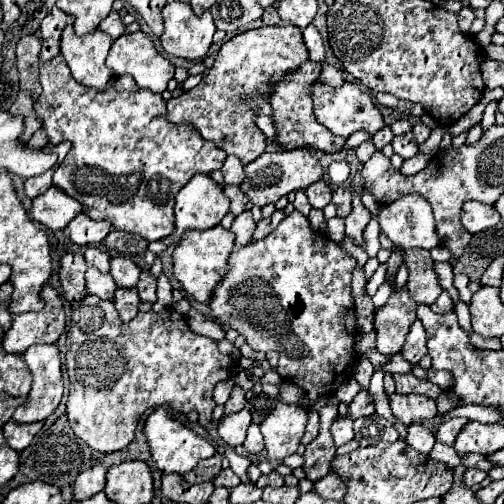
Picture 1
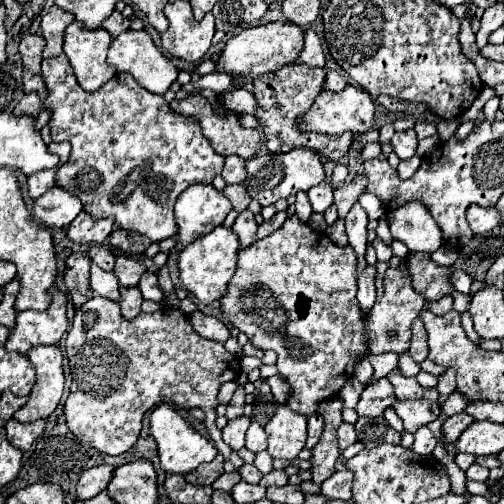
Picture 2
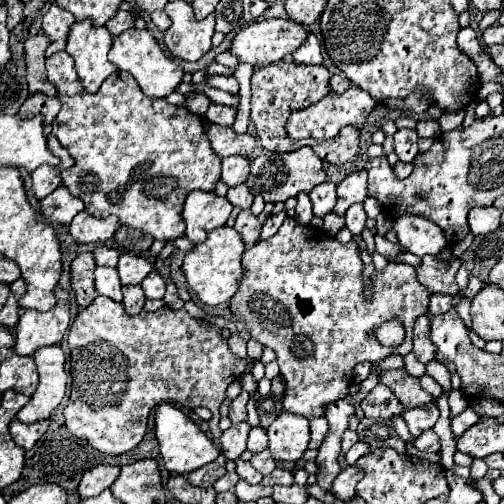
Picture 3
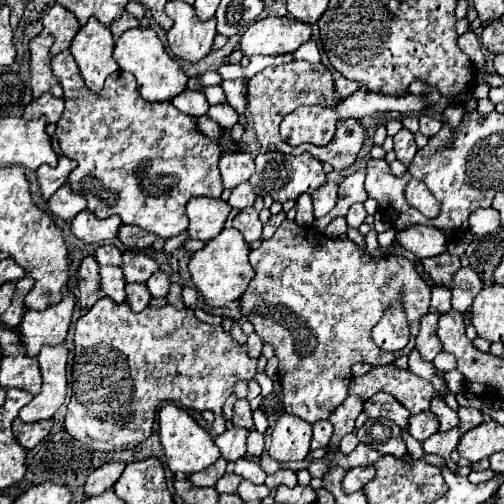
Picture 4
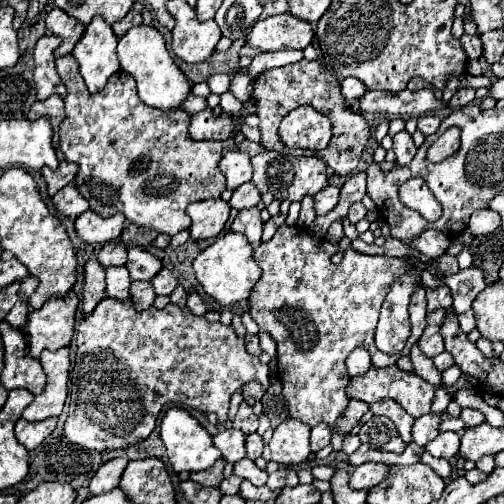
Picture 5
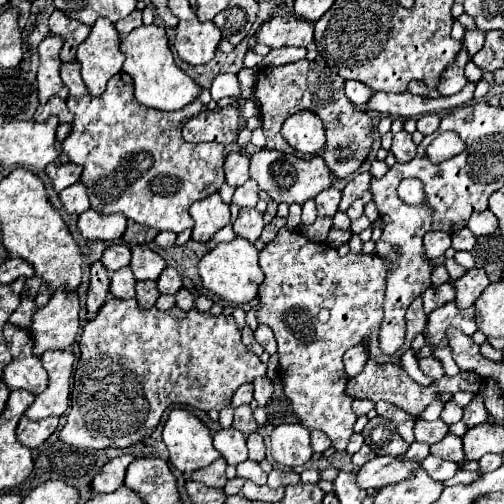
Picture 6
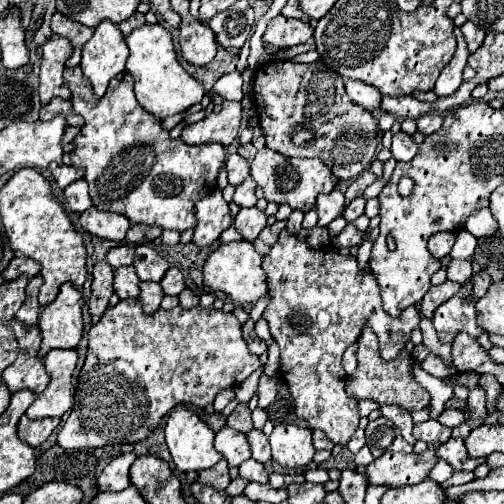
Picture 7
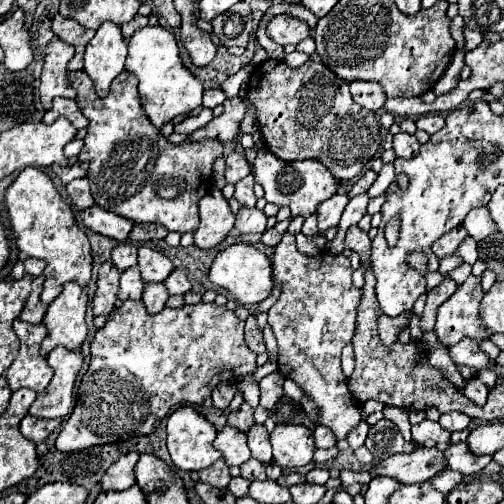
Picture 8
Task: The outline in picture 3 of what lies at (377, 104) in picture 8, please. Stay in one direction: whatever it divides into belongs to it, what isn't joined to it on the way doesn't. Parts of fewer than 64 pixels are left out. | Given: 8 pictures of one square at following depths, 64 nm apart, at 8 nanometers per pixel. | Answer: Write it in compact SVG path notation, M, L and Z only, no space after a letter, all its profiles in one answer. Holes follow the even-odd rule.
M334 74L334 76L330 78L330 88L332 88L332 92L336 92L336 94L346 92L350 86L352 86L352 84L350 84L350 80L348 80L344 74Z

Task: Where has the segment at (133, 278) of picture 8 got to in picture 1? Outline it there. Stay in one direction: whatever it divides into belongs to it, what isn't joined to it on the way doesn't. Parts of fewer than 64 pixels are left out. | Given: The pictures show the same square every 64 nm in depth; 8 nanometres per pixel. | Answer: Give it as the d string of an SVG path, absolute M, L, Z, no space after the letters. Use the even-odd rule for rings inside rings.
M90 266L86 270L84 278L86 278L86 290L88 290L88 294L98 296L100 300L112 300L116 284L114 284L110 274L102 274L102 272L98 272L98 268Z

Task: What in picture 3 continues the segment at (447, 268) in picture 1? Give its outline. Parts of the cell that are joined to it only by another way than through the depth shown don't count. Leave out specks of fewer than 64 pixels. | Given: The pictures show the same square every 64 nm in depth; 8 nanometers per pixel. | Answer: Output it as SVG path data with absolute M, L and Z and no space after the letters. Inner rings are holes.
M458 298L458 302L454 306L460 317L463 319L467 330L472 328L470 306L471 300L467 298Z

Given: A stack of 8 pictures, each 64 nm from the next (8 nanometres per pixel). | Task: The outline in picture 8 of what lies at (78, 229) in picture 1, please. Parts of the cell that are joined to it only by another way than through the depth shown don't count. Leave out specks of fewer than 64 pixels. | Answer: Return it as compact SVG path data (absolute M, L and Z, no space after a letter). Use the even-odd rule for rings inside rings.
M96 204L82 212L82 220L88 230L98 232L108 238L114 238L118 242L124 242L128 238L130 228L134 226L134 222L130 222L128 218L120 218L114 212L108 212Z

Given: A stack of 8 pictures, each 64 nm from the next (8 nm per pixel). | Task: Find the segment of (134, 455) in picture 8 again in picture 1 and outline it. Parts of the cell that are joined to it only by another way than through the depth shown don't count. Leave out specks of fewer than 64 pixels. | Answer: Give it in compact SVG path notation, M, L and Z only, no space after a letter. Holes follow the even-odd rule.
M100 464L80 472L74 482L74 500L86 500L98 494L100 490L104 490L104 474L106 468Z

